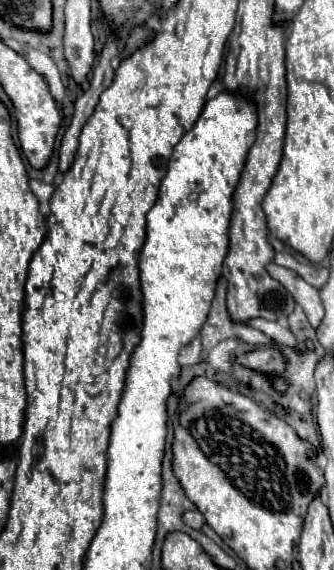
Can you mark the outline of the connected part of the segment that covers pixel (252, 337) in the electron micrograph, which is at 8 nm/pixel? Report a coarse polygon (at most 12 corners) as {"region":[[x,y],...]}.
{"region":[[227,281],[217,283],[201,329],[203,351],[229,337],[251,345],[275,345],[259,329],[233,323],[225,307]]}

